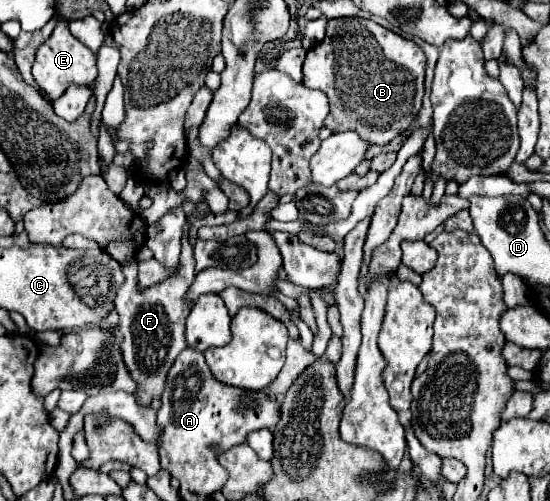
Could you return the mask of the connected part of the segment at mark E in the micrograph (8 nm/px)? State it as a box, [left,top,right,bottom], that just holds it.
[33,21,97,101]

